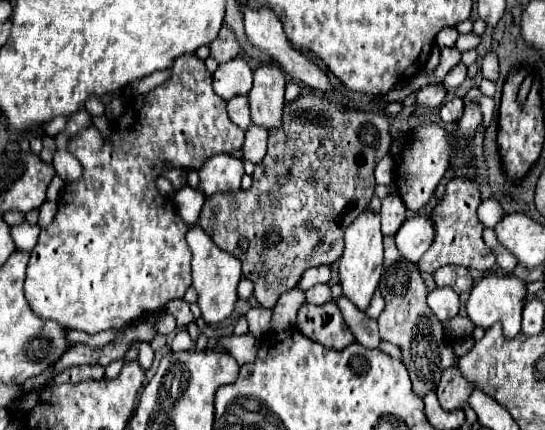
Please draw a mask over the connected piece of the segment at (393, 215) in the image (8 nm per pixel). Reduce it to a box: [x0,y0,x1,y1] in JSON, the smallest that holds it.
[381,192,405,236]

